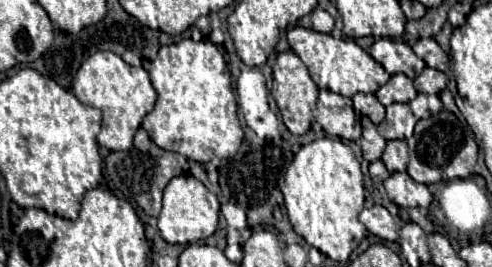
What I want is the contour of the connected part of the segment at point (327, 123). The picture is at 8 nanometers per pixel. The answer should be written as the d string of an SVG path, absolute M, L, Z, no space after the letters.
M321 89L313 117L325 129L325 133L333 137L356 141L362 135L362 127L355 114L353 101L333 91Z

